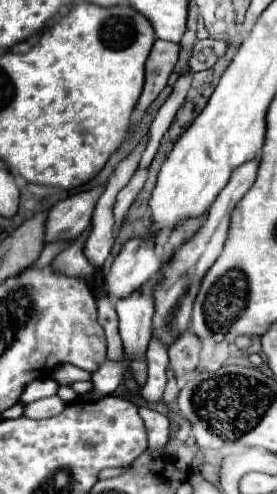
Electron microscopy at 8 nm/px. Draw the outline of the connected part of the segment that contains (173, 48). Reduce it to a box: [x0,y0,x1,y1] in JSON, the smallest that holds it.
[135,40,179,114]

